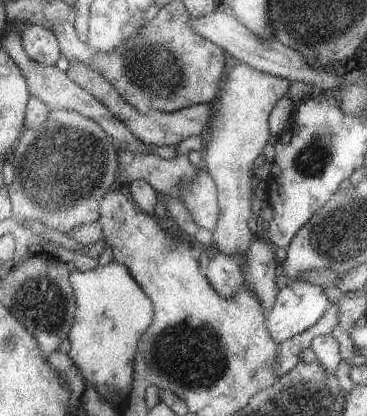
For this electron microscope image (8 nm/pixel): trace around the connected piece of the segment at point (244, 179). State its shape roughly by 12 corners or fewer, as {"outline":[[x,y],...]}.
{"outline":[[226,69],[201,167],[216,184],[212,248],[251,241],[254,163],[287,79]]}

